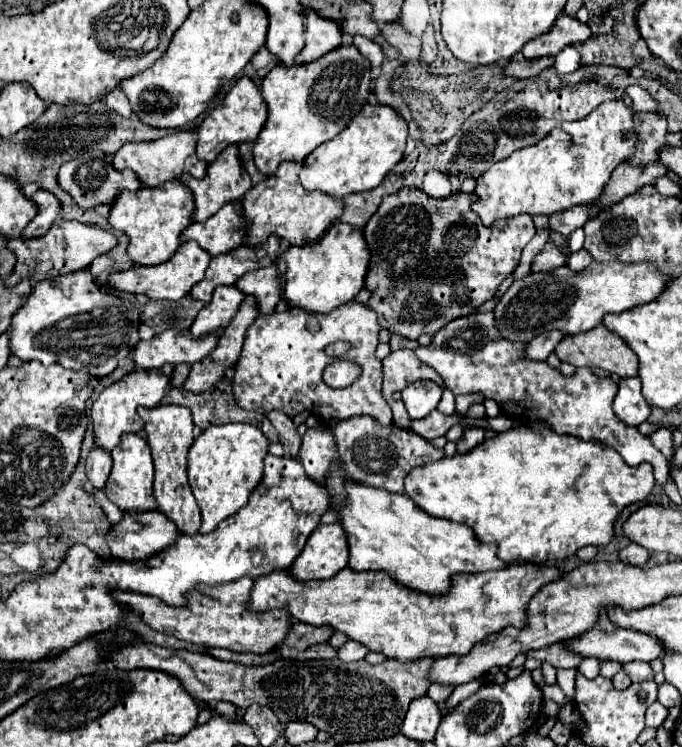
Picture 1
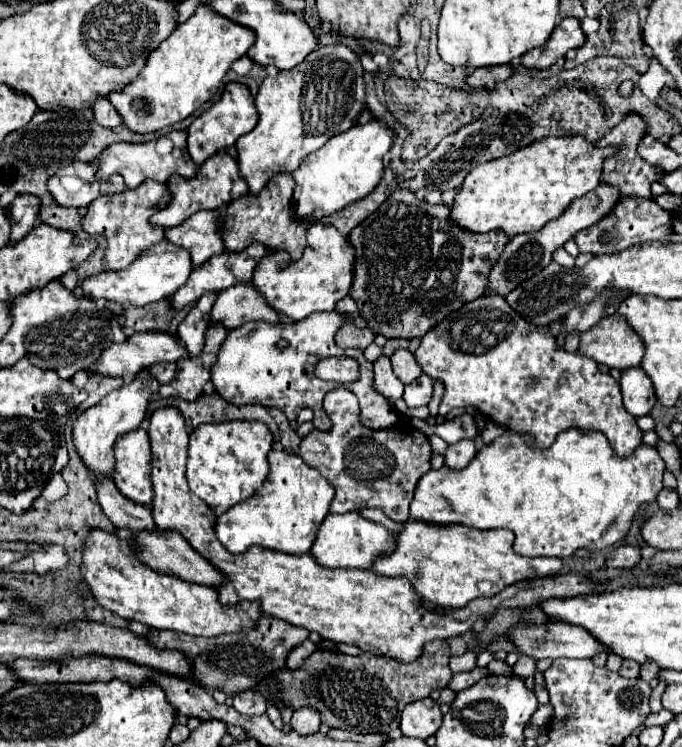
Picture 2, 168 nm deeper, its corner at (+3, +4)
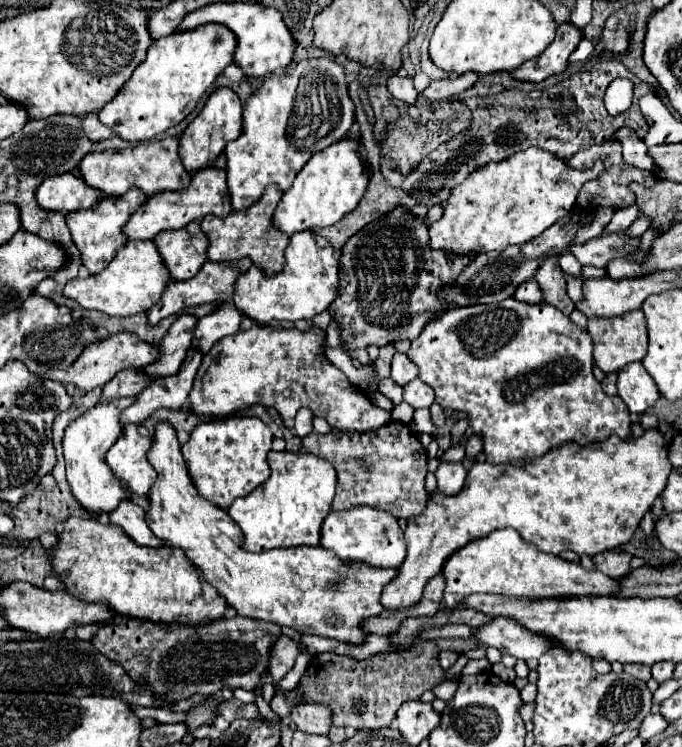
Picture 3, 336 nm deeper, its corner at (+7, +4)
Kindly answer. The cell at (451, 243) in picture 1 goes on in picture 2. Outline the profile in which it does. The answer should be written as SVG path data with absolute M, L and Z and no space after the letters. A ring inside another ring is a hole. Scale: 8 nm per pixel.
M397 190L373 212L365 222L361 222L349 234L349 242L355 248L353 262L353 286L349 296L357 302L361 316L367 322L367 328L375 334L383 334L385 338L421 338L435 324L439 324L445 316L459 310L465 302L471 302L485 294L487 276L491 266L497 262L509 238L499 232L473 234L461 230L449 222L449 208L439 204L431 206L427 202L419 202L413 192Z

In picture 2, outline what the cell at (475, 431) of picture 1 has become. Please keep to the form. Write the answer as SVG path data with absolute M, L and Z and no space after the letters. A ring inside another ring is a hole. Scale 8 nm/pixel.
M461 440L461 442L457 442L457 444L451 444L449 448L447 448L447 452L445 452L445 464L449 466L449 468L465 468L471 460L473 460L473 456L475 456L475 444L473 444L473 440Z

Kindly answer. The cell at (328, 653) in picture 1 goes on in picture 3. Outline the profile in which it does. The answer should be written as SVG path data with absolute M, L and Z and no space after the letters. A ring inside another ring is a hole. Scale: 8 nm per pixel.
M281 636L279 642L275 642L271 662L269 662L269 674L271 674L275 686L293 668L297 654L299 654L299 646L289 636Z

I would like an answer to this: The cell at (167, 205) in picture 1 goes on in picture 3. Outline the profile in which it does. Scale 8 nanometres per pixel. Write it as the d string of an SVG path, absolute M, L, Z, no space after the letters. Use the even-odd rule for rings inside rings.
M133 188L123 196L105 196L101 198L95 206L85 208L85 210L77 210L73 214L67 214L67 226L71 230L71 238L77 244L77 248L81 250L83 256L83 266L91 272L91 274L99 274L121 250L121 246L127 244L127 236L123 234L125 224L129 222L129 218L137 212L137 208L147 200L147 194Z

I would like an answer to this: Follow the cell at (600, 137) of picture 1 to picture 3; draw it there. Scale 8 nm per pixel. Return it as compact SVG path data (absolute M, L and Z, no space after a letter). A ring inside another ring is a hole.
M529 148L501 162L485 164L477 168L465 182L461 182L451 190L451 196L445 204L443 218L429 226L431 246L441 250L451 250L455 254L467 254L467 252L503 250L507 248L507 244L525 244L535 236L539 236L543 230L547 230L551 224L555 224L559 218L567 216L577 200L581 186L587 180L597 178L601 172L603 172L601 160L597 160L595 166L589 170L575 170L567 166L563 158L557 158L555 154L549 154L541 148Z

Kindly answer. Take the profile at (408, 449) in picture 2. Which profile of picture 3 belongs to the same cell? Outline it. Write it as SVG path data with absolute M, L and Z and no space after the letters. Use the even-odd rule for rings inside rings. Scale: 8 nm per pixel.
M389 422L375 432L313 432L305 436L301 444L305 452L331 462L337 470L337 496L331 504L333 510L371 506L385 510L395 518L411 518L421 514L425 508L427 452L417 434L407 424Z

